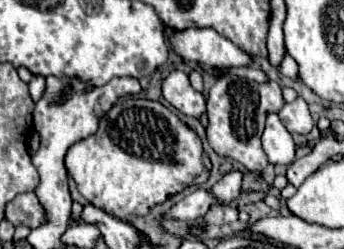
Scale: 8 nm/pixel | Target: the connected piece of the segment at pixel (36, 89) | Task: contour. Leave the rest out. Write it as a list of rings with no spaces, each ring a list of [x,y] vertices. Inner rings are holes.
[[[32,75],[32,81],[30,81],[32,99],[38,101],[42,97],[42,91],[44,91],[44,77],[42,75]]]

